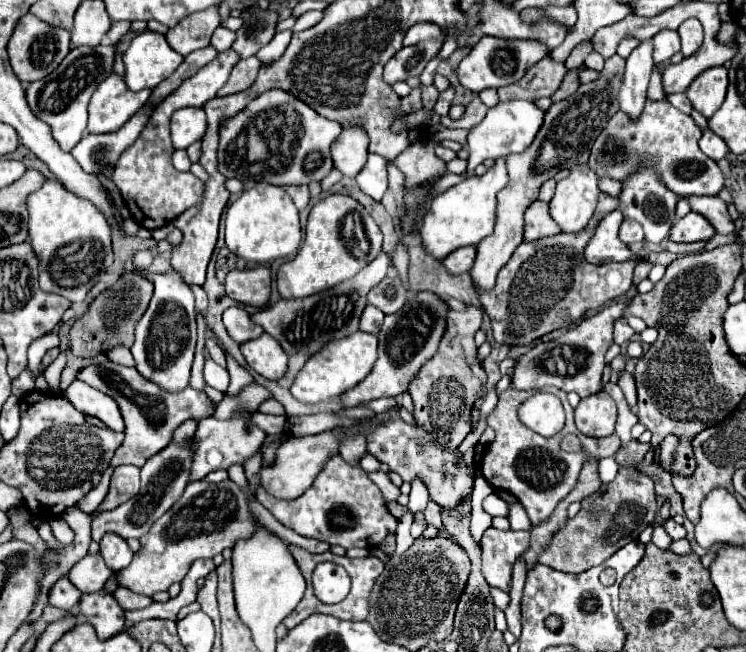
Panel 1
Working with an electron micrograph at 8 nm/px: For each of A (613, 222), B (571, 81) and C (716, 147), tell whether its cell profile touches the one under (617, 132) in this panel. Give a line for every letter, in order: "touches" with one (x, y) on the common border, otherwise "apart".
A: apart
B: apart
C: touches (703, 151)

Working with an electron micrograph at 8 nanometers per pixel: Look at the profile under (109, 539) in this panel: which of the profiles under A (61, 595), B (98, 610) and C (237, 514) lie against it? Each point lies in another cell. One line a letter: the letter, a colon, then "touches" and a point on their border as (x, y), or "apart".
A: apart
B: apart
C: touches (126, 566)

